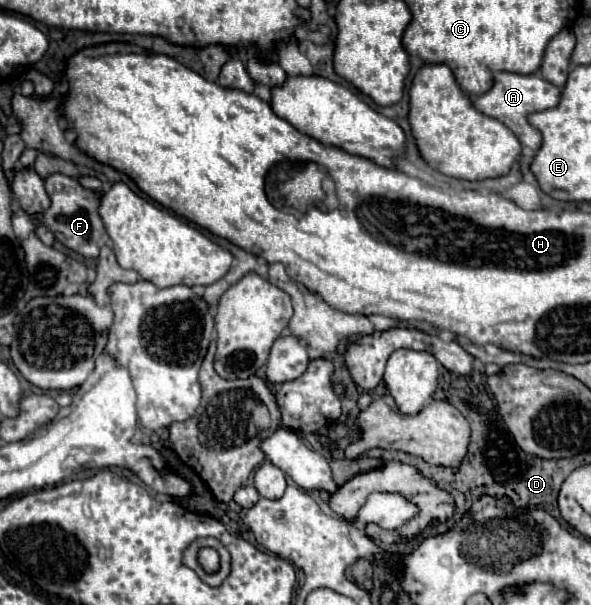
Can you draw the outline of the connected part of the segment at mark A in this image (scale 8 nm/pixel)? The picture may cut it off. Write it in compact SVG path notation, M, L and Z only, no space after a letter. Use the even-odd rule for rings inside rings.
M498 72L494 76L494 84L488 92L480 94L472 106L480 112L480 114L486 114L490 118L496 118L500 120L502 124L506 124L514 136L520 140L520 144L532 148L532 150L538 150L540 144L542 144L542 136L536 128L532 128L526 120L528 114L532 112L540 112L540 110L548 110L548 108L554 108L560 100L560 88L546 82L542 76L538 74L512 74L512 72Z

